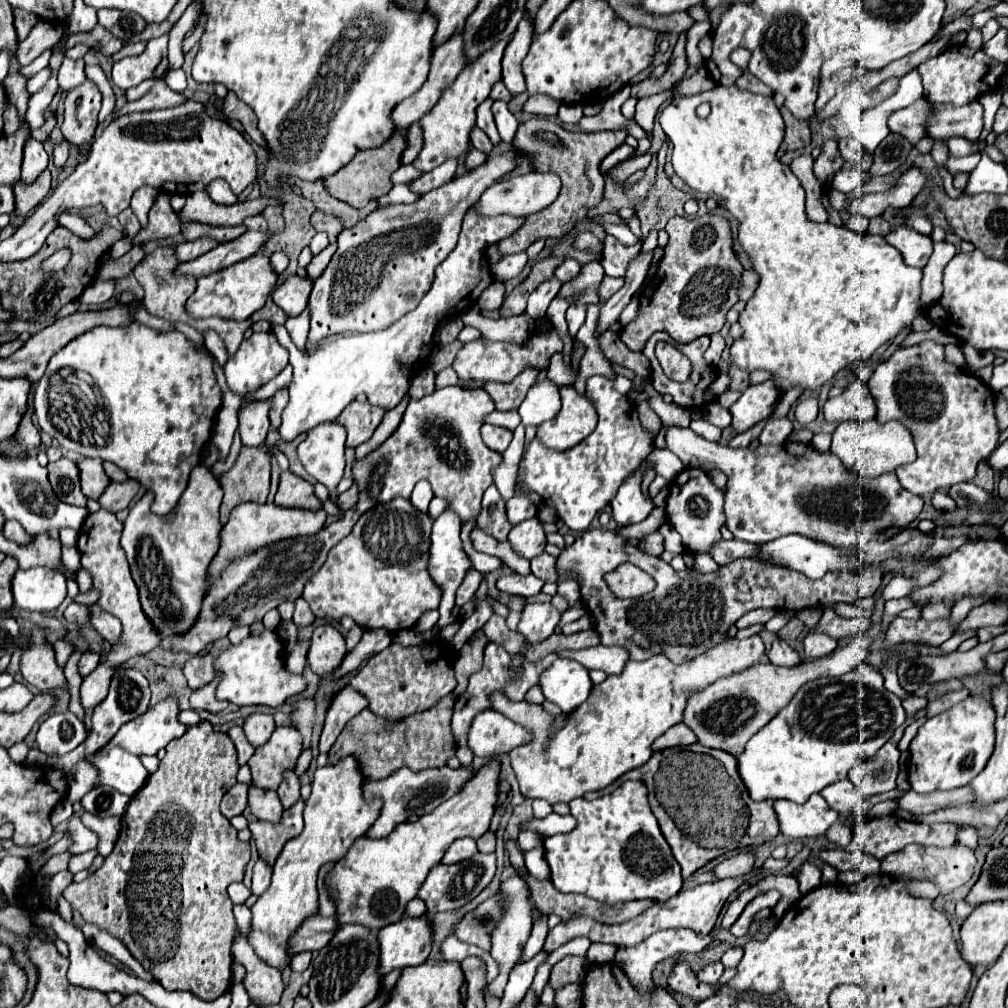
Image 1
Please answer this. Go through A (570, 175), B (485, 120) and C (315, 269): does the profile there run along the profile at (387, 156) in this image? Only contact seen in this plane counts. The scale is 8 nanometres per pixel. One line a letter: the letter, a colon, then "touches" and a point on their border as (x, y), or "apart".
A: apart
B: apart
C: apart

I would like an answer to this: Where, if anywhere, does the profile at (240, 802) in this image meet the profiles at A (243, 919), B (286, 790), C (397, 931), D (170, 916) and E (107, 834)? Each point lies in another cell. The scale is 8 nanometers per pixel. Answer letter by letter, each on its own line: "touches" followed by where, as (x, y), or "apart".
A: apart
B: apart
C: apart
D: touches (221, 800)
E: apart

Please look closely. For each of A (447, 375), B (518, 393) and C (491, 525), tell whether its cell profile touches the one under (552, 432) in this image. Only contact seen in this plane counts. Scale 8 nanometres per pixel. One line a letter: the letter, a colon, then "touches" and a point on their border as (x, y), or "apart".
A: apart
B: apart
C: apart

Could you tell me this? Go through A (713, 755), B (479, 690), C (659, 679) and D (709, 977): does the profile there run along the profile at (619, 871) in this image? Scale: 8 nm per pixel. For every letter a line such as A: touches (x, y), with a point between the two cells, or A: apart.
A: touches (653, 815)
B: apart
C: touches (575, 797)
D: apart

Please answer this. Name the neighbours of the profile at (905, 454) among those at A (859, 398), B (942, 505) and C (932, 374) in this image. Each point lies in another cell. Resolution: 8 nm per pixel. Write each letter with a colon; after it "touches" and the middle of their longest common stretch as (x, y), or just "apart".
A: touches (857, 420)
B: apart
C: touches (911, 435)

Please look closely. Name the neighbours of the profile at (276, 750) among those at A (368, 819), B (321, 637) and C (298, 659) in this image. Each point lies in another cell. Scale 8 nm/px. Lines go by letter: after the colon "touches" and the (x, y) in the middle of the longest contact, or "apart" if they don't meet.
A: apart
B: apart
C: apart

